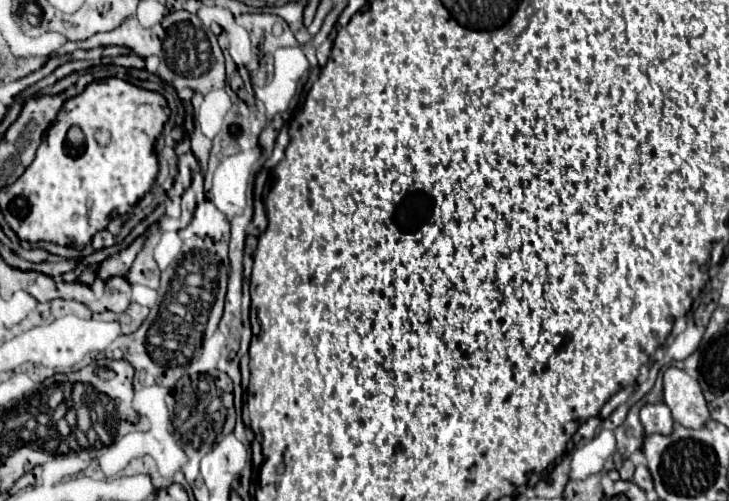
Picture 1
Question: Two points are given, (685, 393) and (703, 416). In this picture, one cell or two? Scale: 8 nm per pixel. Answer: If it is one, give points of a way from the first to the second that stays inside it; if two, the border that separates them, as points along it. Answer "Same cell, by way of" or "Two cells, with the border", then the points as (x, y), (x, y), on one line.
Same cell, by way of (697, 404)

